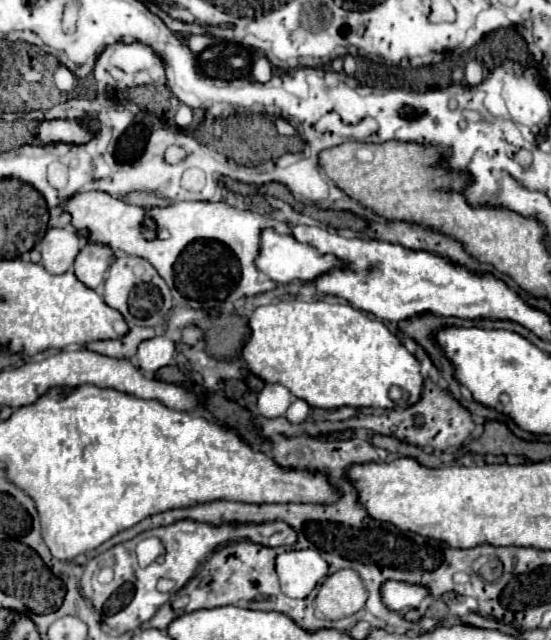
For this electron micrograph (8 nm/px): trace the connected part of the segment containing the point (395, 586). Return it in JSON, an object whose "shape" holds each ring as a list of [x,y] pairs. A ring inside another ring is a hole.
{"shape":[[[384,582],[382,600],[388,608],[400,612],[406,608],[418,608],[422,600],[428,598],[428,590],[422,586],[406,584],[406,582]]]}

